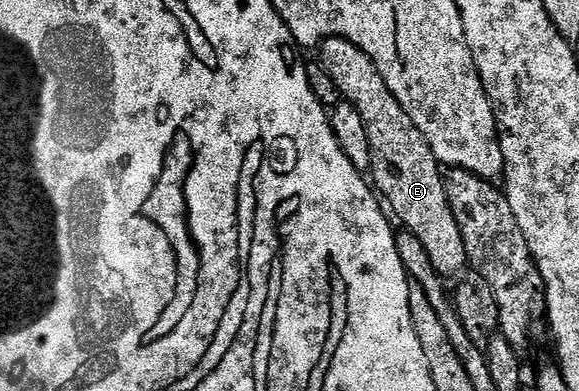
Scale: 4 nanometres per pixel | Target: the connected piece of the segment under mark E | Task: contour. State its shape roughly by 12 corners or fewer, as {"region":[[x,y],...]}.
{"region":[[347,39],[318,62],[360,113],[369,175],[440,276],[468,266],[429,141]]}

